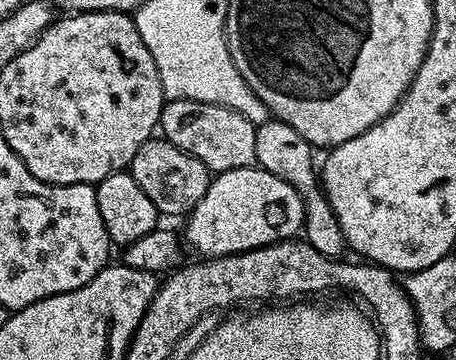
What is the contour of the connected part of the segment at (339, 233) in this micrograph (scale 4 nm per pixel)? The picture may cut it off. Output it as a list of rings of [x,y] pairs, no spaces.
[[[268,119],[258,124],[256,136],[256,164],[274,176],[281,177],[283,183],[293,185],[302,197],[306,241],[327,257],[340,258],[346,252],[346,239],[336,214],[328,205],[327,196],[321,188],[318,172],[313,172],[313,154],[311,145],[292,127],[276,119]]]

